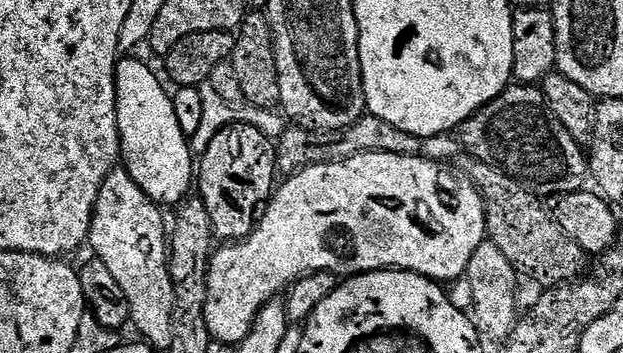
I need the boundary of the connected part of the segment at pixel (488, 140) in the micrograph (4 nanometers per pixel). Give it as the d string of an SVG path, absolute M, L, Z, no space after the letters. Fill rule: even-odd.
M511 84L487 106L463 122L462 146L473 161L503 170L539 196L571 194L588 182L588 158L583 147L556 120L541 89L534 84ZM587 178L587 182L586 182Z

